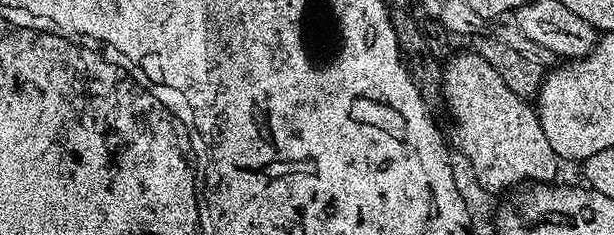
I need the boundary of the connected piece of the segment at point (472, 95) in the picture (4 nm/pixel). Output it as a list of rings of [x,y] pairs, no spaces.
[[[466,49],[444,60],[441,97],[453,122],[452,142],[455,147],[457,142],[456,150],[471,161],[487,192],[501,191],[528,179],[533,183],[545,183],[556,177],[559,160],[543,133],[543,125],[539,125],[534,104],[515,97],[503,77],[483,61],[480,53]]]

